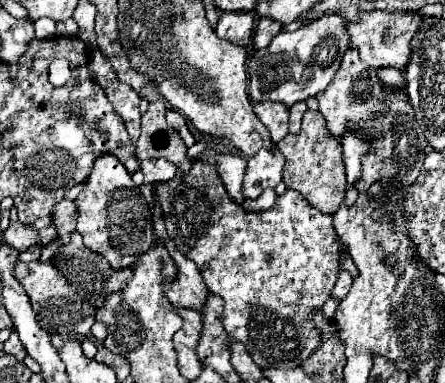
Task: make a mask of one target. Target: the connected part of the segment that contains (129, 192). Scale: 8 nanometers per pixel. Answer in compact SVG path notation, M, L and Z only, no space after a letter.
M103 154L97 158L95 168L87 178L87 186L75 204L79 206L77 232L83 236L85 246L101 254L113 270L133 266L135 260L151 248L155 236L149 204L115 156Z

